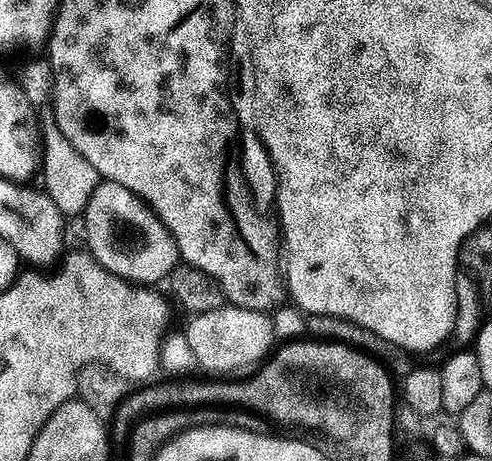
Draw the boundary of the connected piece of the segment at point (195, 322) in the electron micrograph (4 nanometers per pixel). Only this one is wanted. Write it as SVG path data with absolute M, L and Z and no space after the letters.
M224 304L216 311L194 315L190 321L185 333L196 367L211 376L235 376L258 367L272 353L271 341L277 338L272 315L262 310Z

